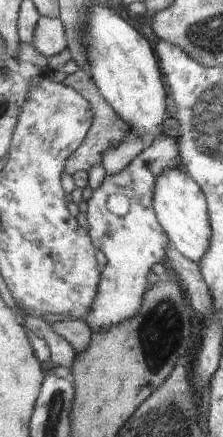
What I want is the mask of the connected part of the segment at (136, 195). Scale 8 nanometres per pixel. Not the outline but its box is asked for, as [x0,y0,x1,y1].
[83,136,181,334]

